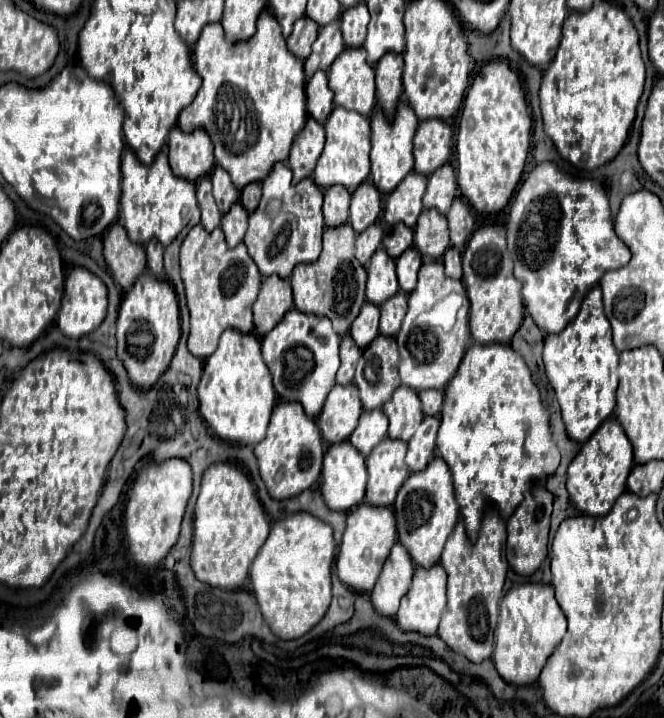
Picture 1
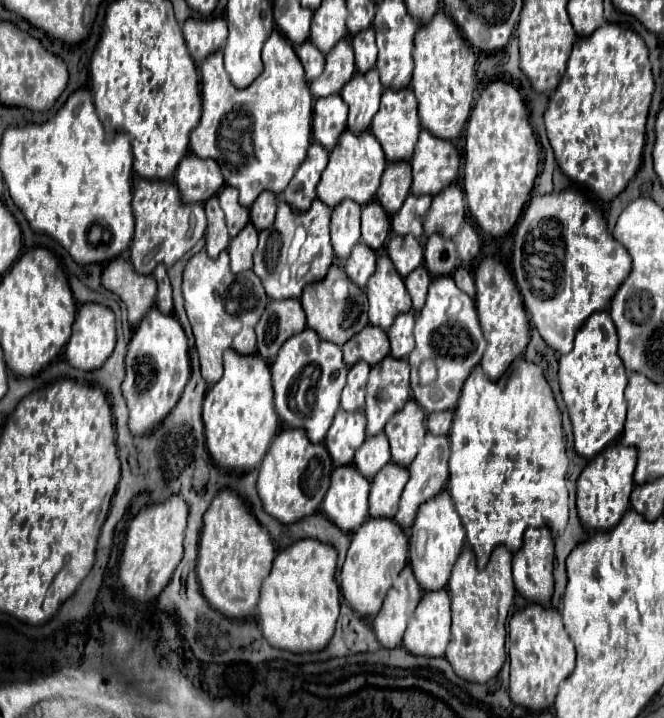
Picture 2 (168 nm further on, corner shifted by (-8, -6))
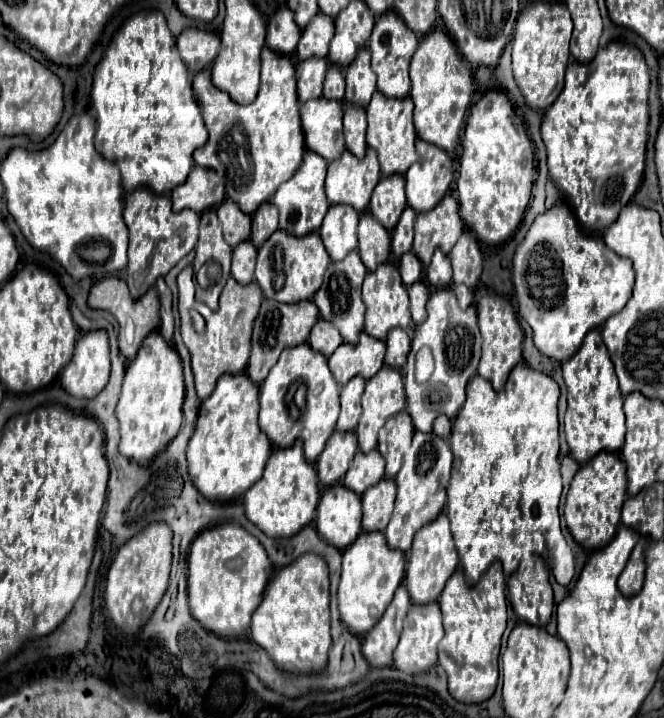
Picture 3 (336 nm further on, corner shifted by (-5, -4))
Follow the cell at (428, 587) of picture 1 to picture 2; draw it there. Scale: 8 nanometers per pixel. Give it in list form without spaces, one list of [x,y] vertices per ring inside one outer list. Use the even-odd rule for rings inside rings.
[[[427,591],[423,593],[409,627],[403,637],[403,647],[411,655],[421,657],[443,657],[445,647],[449,643],[449,627],[451,627],[451,609],[449,609],[449,593]]]

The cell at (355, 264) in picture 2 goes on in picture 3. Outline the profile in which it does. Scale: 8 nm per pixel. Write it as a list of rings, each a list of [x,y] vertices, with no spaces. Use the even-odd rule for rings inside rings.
[[[352,251],[342,261],[332,261],[328,265],[324,283],[318,289],[318,293],[314,295],[314,301],[320,309],[320,317],[326,321],[332,321],[336,325],[336,329],[342,333],[342,339],[346,343],[356,343],[358,333],[364,329],[362,321],[364,321],[364,309],[366,307],[362,303],[362,293],[360,293],[364,275],[366,275],[366,267],[360,259],[360,253]]]

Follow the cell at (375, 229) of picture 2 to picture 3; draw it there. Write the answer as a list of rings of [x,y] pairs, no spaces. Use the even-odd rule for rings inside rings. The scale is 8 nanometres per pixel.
[[[362,213],[358,223],[358,253],[366,269],[376,269],[390,255],[390,233],[370,215]]]

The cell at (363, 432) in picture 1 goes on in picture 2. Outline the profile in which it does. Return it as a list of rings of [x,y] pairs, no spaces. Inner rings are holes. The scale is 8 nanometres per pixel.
[[[379,433],[375,437],[367,437],[365,443],[361,445],[361,449],[355,455],[355,469],[365,477],[365,479],[373,479],[375,473],[391,461],[391,453],[389,453],[389,441],[385,437],[385,433]]]

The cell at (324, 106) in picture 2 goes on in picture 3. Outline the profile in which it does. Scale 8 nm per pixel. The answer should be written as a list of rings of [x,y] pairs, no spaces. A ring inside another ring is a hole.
[[[326,97],[310,99],[300,107],[306,147],[326,161],[338,159],[346,149],[342,135],[342,115],[344,105]]]

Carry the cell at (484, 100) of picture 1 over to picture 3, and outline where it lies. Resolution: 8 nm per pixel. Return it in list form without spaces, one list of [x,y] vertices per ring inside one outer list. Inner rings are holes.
[[[488,91],[472,109],[462,137],[460,177],[456,181],[460,215],[468,229],[486,245],[506,241],[528,207],[534,183],[532,141],[502,91]]]

